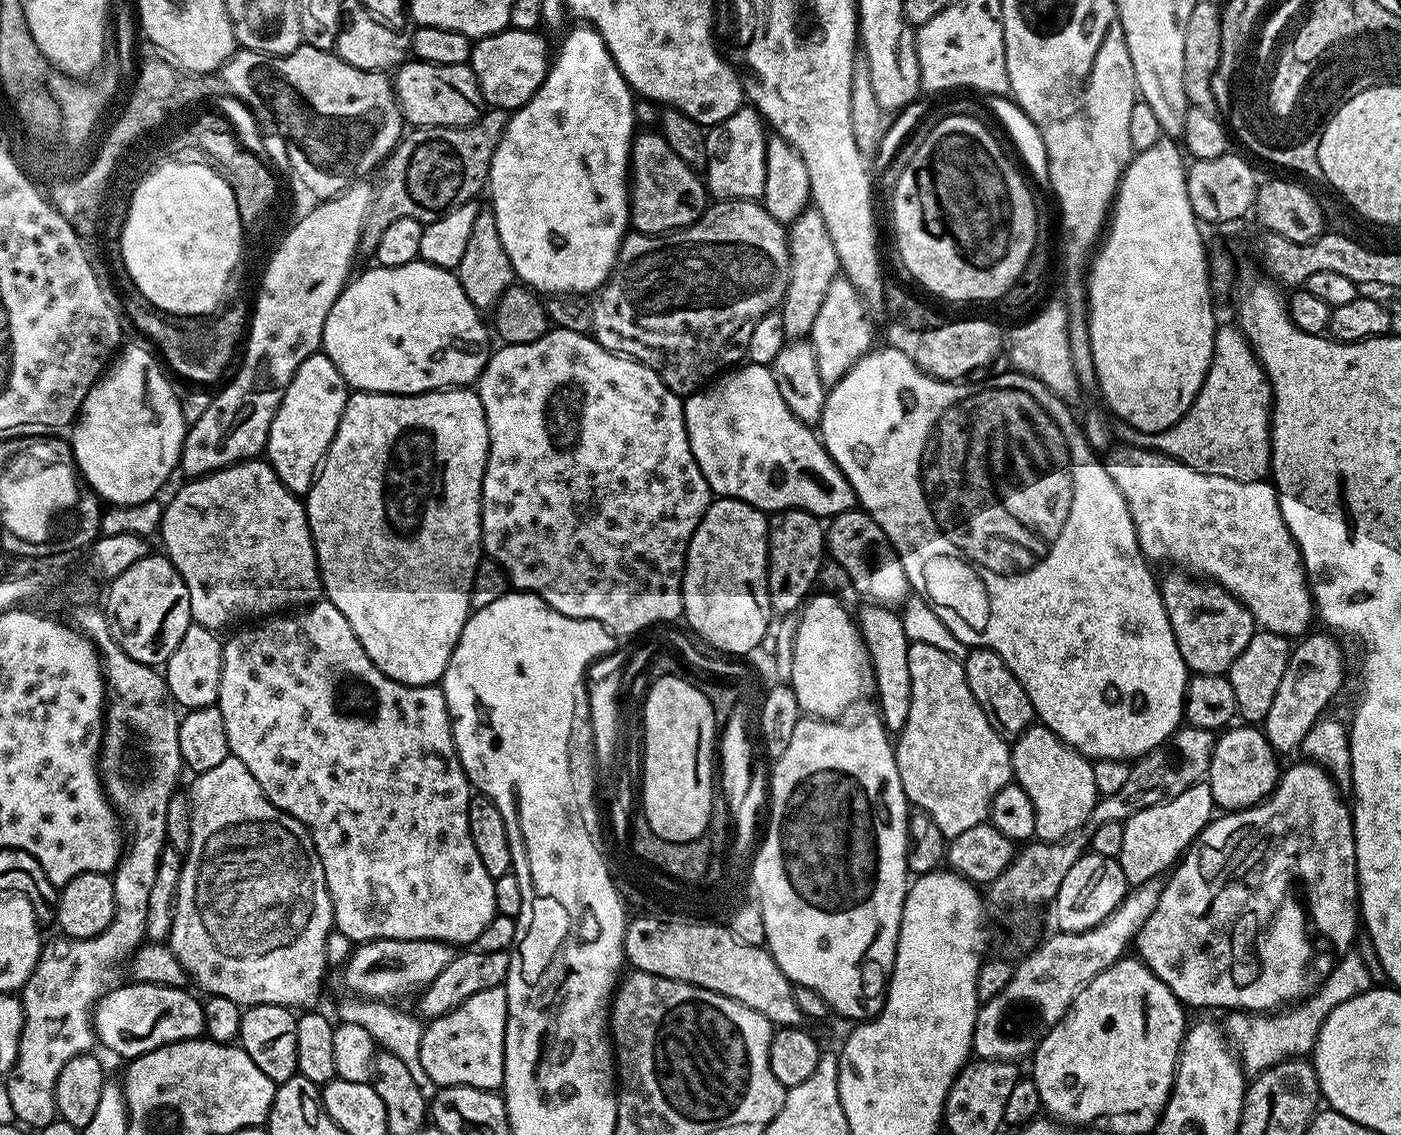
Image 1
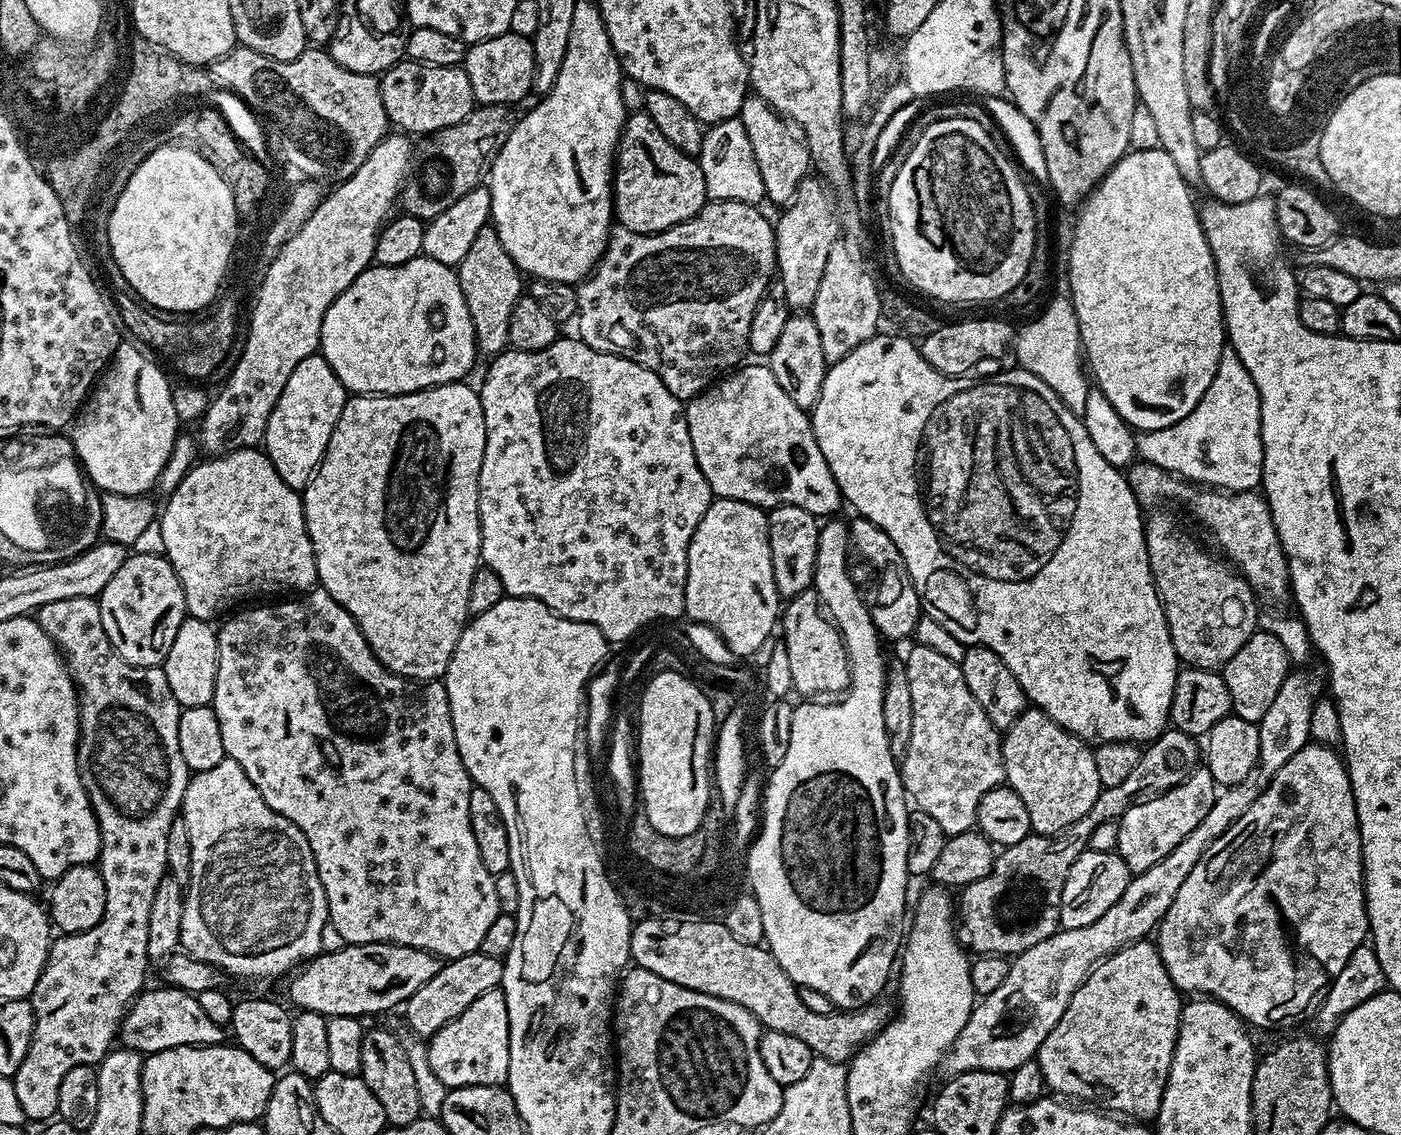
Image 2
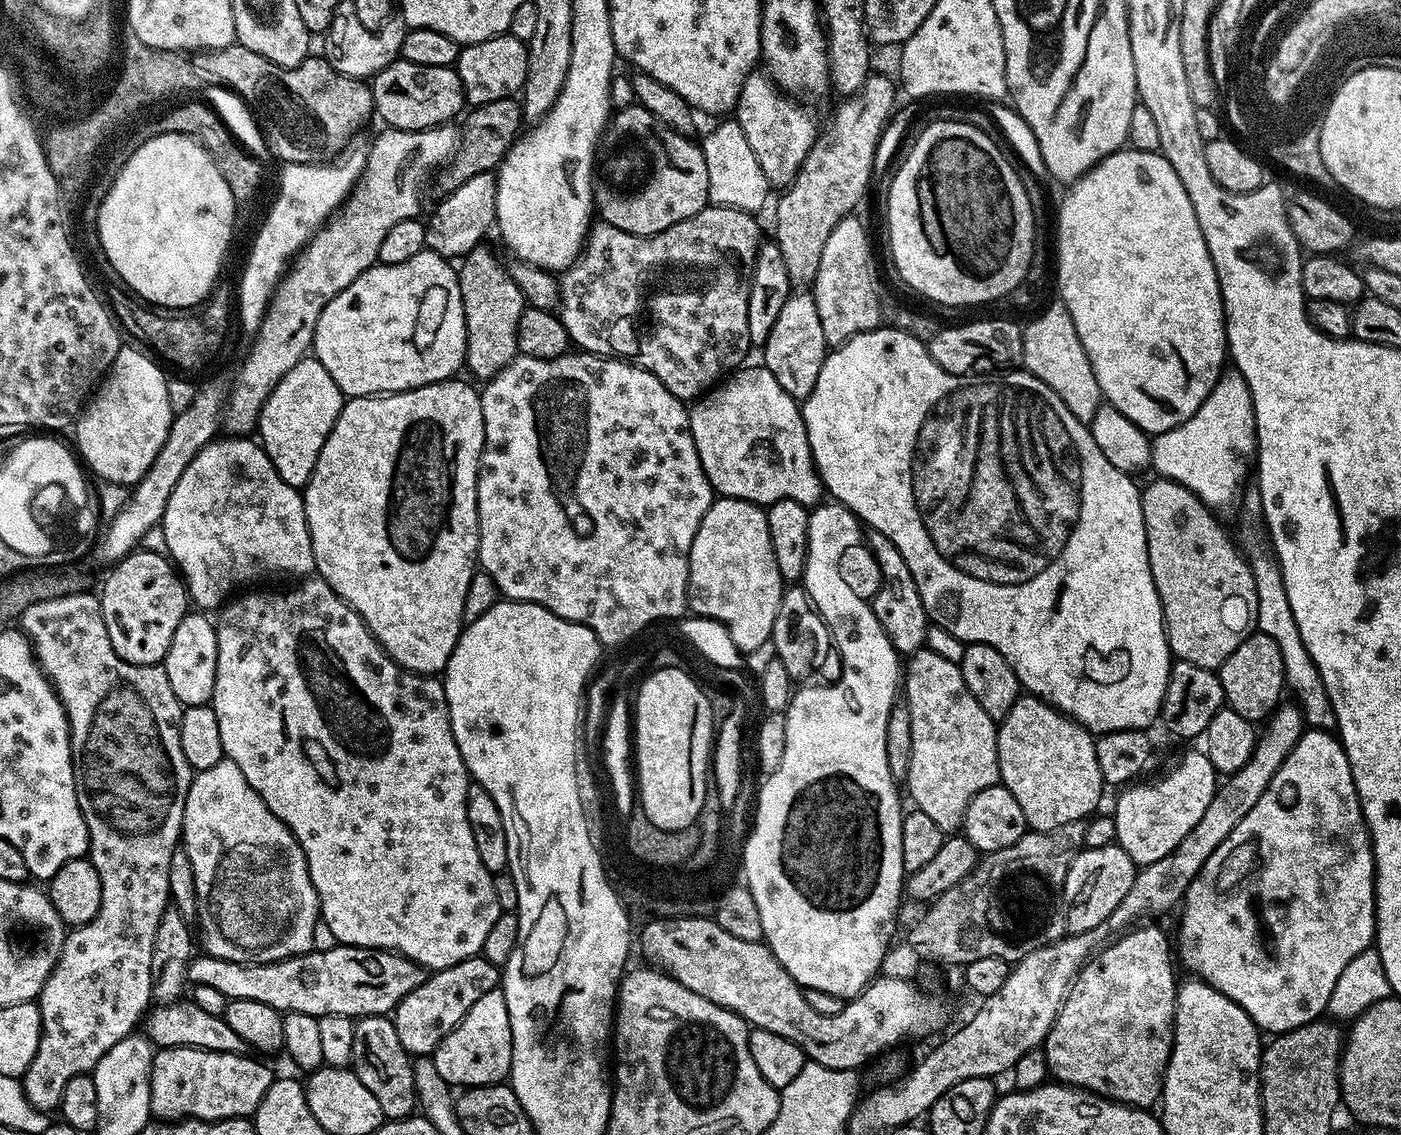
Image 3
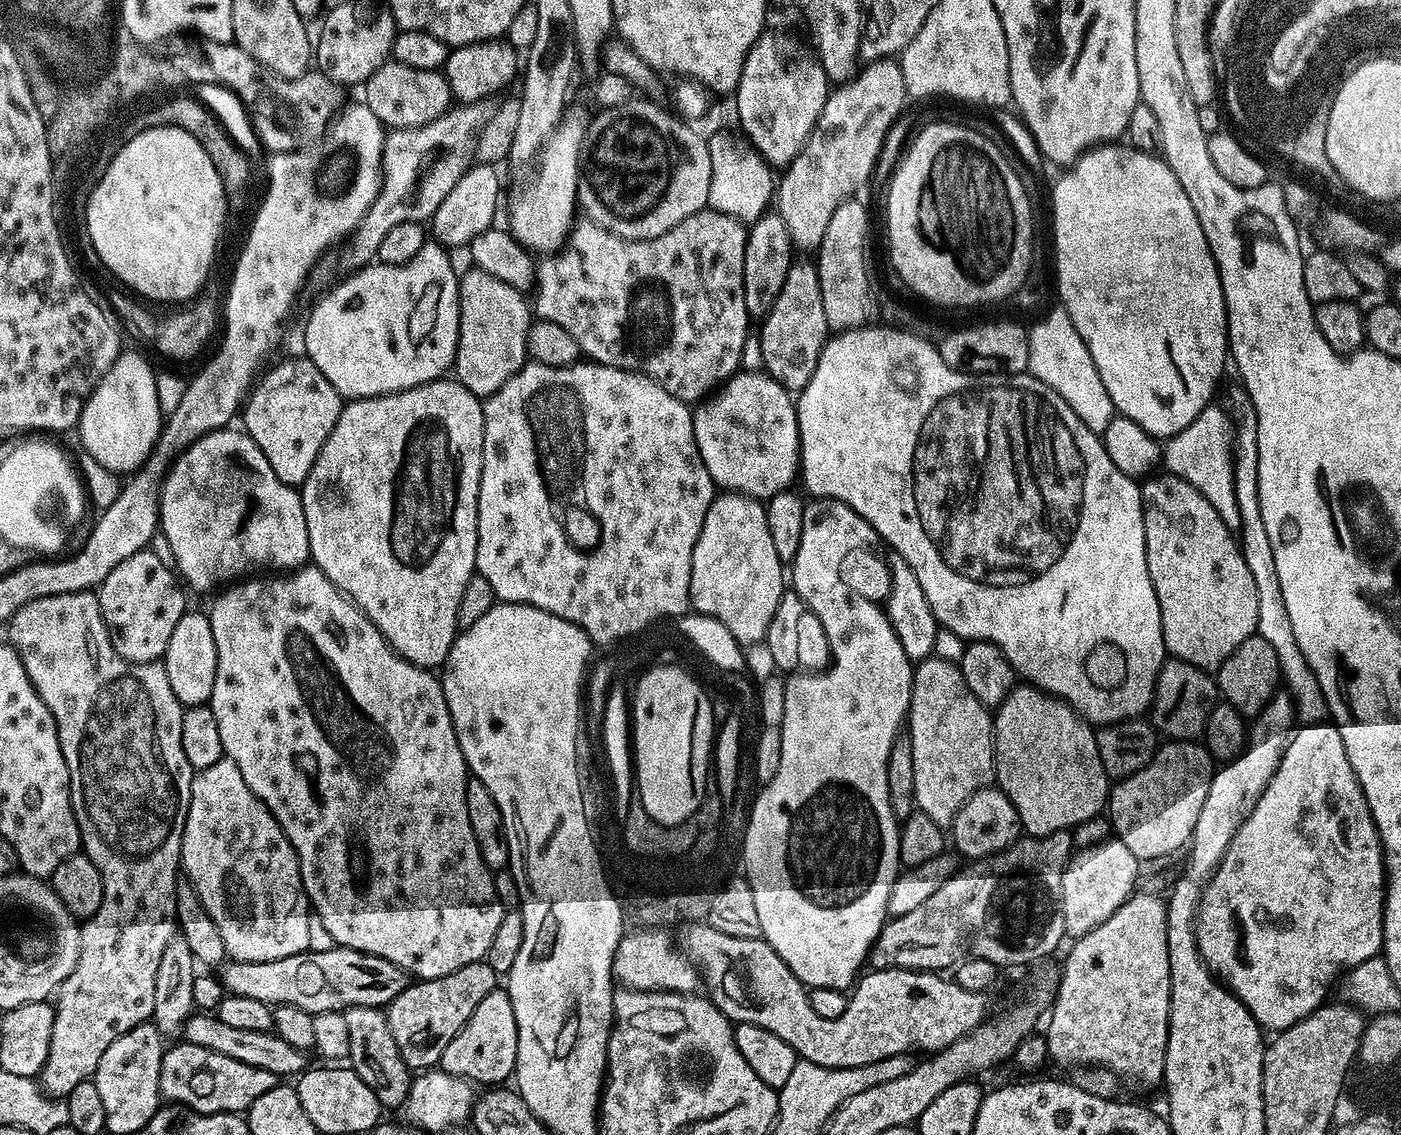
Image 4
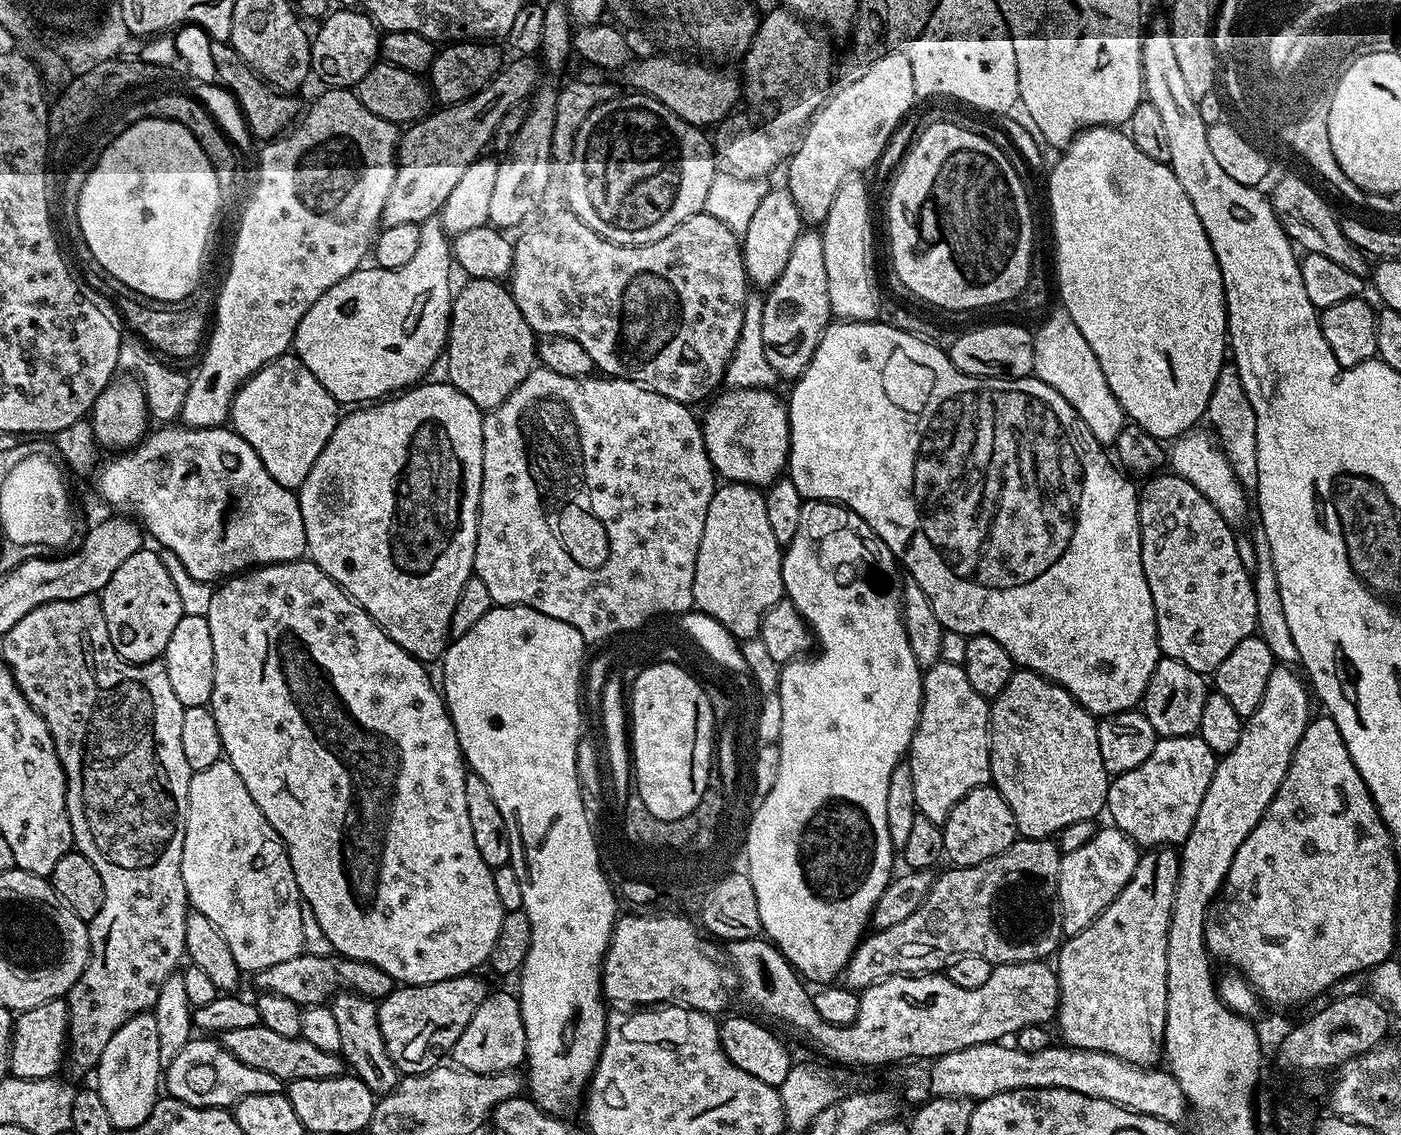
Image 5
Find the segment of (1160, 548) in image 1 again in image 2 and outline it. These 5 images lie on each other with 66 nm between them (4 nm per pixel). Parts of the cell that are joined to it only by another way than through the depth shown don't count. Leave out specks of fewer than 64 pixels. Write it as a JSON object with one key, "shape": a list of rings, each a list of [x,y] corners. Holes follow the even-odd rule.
{"shape":[[[1137,461],[1128,470],[1129,484],[1141,505],[1154,506],[1164,500],[1180,500],[1212,534],[1215,542],[1226,551],[1225,557],[1237,568],[1262,599],[1278,600],[1290,590],[1288,560],[1273,524],[1268,501],[1257,491],[1227,493],[1217,489],[1196,487],[1158,466]]]}

